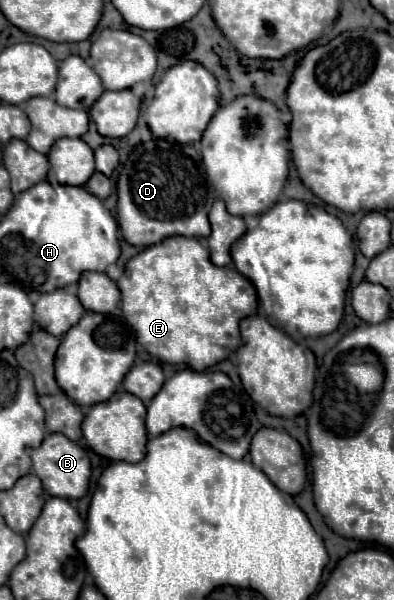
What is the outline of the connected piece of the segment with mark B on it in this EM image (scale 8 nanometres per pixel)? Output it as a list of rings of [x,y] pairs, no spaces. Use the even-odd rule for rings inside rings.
[[[51,433],[43,439],[39,447],[29,451],[29,455],[33,459],[33,471],[41,479],[43,489],[49,495],[63,497],[63,499],[81,499],[87,493],[91,463],[89,463],[89,453],[79,443],[67,439],[61,433]]]

